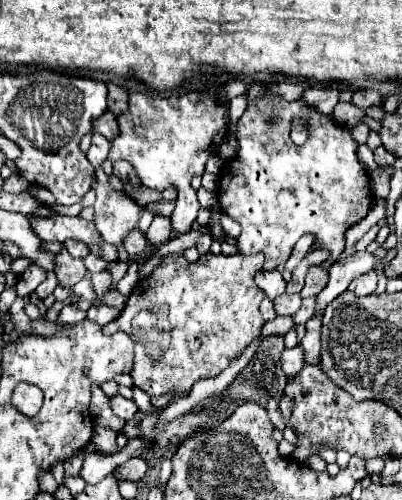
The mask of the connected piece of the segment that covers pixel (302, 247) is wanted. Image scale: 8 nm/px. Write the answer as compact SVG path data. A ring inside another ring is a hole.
M306 234L302 236L294 247L294 252L292 252L292 256L288 258L288 262L286 262L286 268L288 270L294 270L296 268L296 264L301 262L305 255L310 250L315 236L313 234Z

